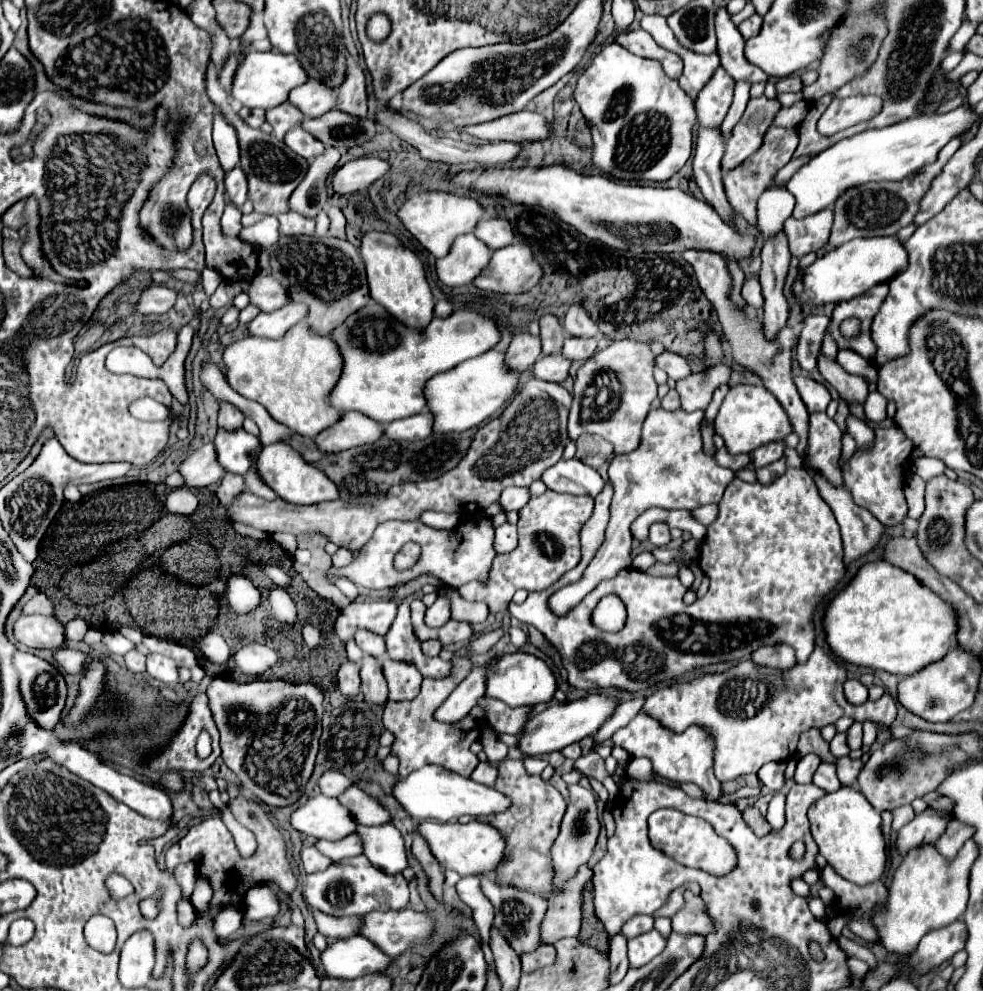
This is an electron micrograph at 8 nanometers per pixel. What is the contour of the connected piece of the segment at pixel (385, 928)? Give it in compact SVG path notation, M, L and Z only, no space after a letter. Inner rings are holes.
M409 908L399 912L369 912L363 916L359 934L369 938L391 958L397 958L409 946L429 938L431 920L425 912L413 912Z

